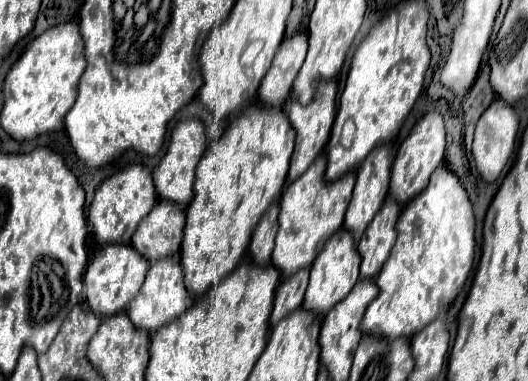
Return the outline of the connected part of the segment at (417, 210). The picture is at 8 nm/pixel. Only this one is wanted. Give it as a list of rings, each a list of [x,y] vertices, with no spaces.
[[[439,165],[433,171],[433,177],[425,191],[417,195],[409,205],[405,205],[399,221],[397,221],[397,241],[391,249],[391,257],[383,265],[379,277],[375,279],[379,287],[379,295],[375,301],[367,307],[365,317],[359,325],[363,333],[385,337],[385,339],[397,339],[397,337],[413,337],[417,335],[425,325],[429,325],[441,309],[447,309],[459,291],[463,289],[475,259],[475,215],[473,205],[469,201],[469,195],[465,187],[461,185],[459,177],[447,167]]]

